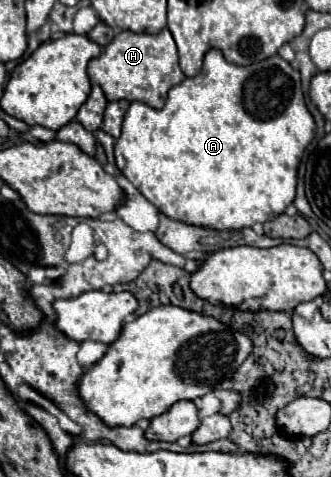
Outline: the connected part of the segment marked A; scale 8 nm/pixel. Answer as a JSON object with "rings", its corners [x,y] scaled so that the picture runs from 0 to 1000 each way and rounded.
{"rings":[[[631,105],[613,122],[613,143],[595,159],[559,164],[547,176],[523,180],[511,189],[511,205],[498,214],[498,222],[486,231],[468,231],[432,214],[396,214],[390,231],[378,235],[378,252],[372,252],[372,268],[366,268],[366,285],[347,298],[347,340],[353,352],[366,356],[366,365],[456,423],[468,428],[498,453],[559,465],[559,470],[583,470],[583,474],[619,474],[619,478],[644,478],[644,482],[728,482],[746,474],[764,474],[770,465],[807,465],[837,457],[843,449],[861,444],[861,436],[885,423],[891,415],[891,394],[897,394],[897,352],[903,352],[903,335],[927,310],[927,302],[946,294],[952,285],[952,252],[940,243],[940,235],[921,222],[921,205],[915,205],[915,189],[909,189],[909,164],[903,164],[903,147],[891,147],[873,130],[861,130],[843,113],[752,134],[752,138],[716,138],[698,134],[674,122],[674,113],[662,105]]]}

